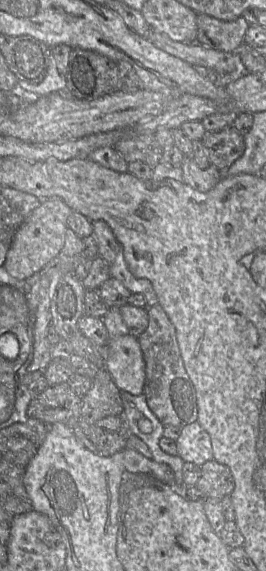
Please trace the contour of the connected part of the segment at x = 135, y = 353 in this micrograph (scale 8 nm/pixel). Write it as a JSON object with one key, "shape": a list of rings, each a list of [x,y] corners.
{"shape":[[[127,334],[109,339],[104,366],[120,391],[138,396],[145,384],[145,362],[138,339]]]}

